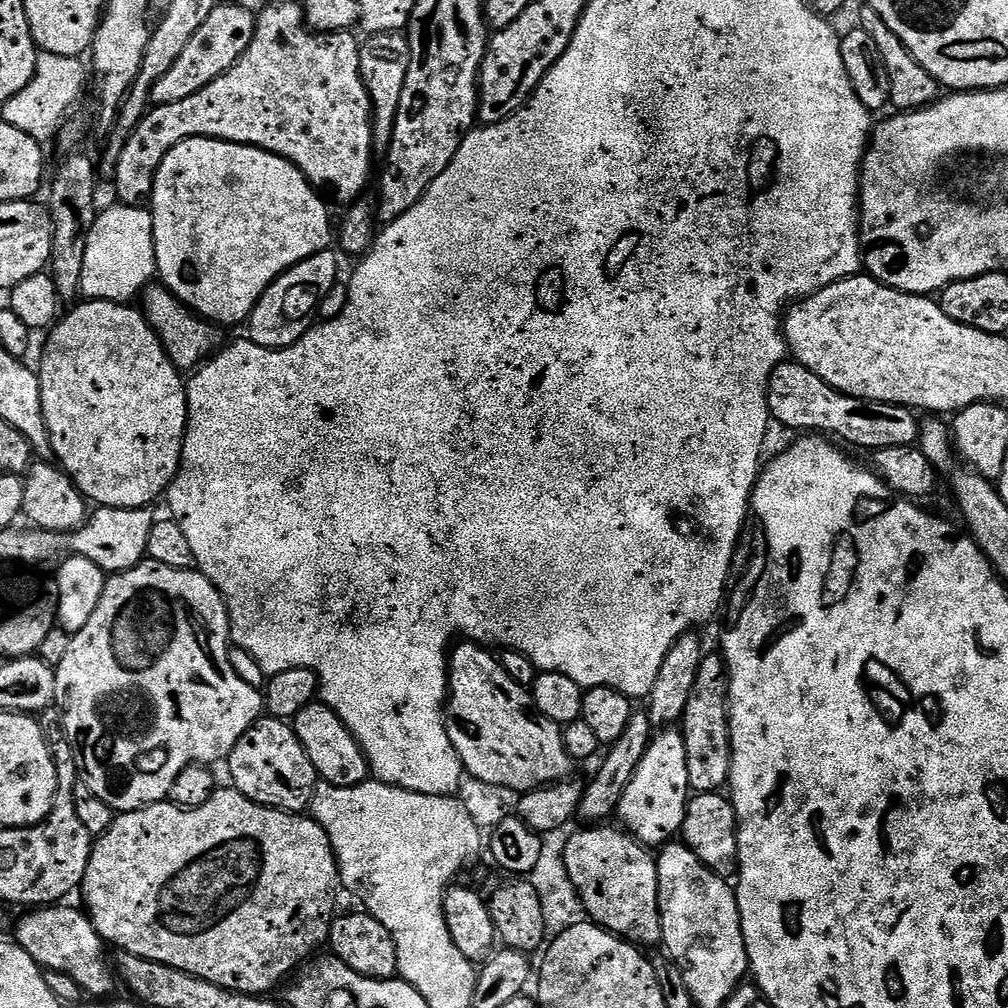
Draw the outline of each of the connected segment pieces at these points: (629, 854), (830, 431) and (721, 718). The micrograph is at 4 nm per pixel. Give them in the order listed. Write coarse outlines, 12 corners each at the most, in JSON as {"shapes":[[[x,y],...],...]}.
{"shapes":[[[584,826],[566,870],[587,919],[659,945],[657,857],[623,827]],[[795,362],[768,415],[868,450],[915,445],[913,409],[847,396]],[[705,655],[684,711],[693,793],[732,778],[728,665]]]}

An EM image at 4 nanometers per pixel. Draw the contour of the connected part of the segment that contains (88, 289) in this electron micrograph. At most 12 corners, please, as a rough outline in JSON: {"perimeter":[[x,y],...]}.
{"perimeter":[[123,202],[88,232],[85,301],[128,302],[157,279],[151,211]]}

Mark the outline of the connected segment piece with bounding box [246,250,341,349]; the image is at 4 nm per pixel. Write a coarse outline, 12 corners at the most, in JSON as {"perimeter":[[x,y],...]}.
{"perimeter":[[332,250],[283,272],[246,321],[263,348],[289,348],[313,327],[341,279]]}

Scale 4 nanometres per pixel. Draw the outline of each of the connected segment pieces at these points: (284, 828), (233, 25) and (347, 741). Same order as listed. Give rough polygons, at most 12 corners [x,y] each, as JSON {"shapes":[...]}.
{"shapes":[[[235,786],[119,813],[105,945],[259,996],[327,941],[326,830]],[[217,3],[154,86],[152,104],[182,102],[250,50],[255,11]],[[324,703],[296,716],[323,783],[349,788],[369,779],[360,744]]]}

